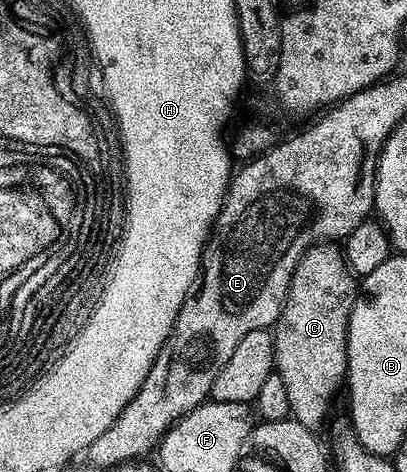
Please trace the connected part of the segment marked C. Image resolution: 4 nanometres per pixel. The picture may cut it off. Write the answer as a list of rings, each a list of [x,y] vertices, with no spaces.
[[[318,243],[312,245],[312,247],[304,253],[299,259],[299,263],[295,267],[293,272],[293,278],[291,279],[291,287],[287,291],[287,299],[283,303],[281,313],[277,317],[277,324],[272,330],[273,334],[273,363],[275,371],[279,375],[279,379],[283,379],[283,383],[287,386],[287,396],[289,396],[289,402],[291,402],[291,417],[292,420],[303,423],[310,427],[318,427],[317,425],[324,426],[327,418],[330,416],[329,408],[333,405],[333,396],[337,392],[342,392],[343,386],[347,381],[347,370],[349,367],[349,320],[351,319],[351,311],[353,310],[353,304],[357,302],[359,296],[359,281],[355,276],[352,269],[349,268],[349,264],[345,261],[344,252],[336,244],[333,243]]]

